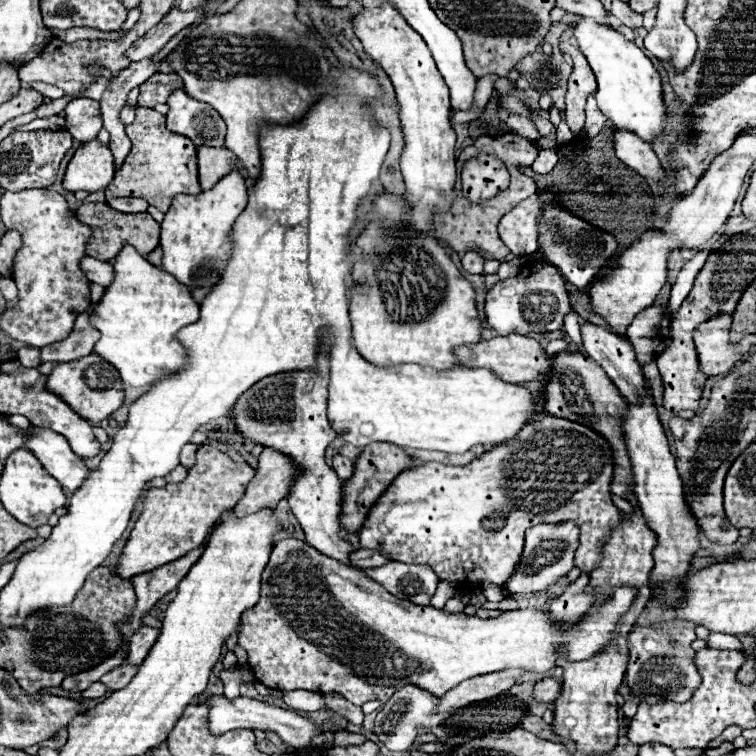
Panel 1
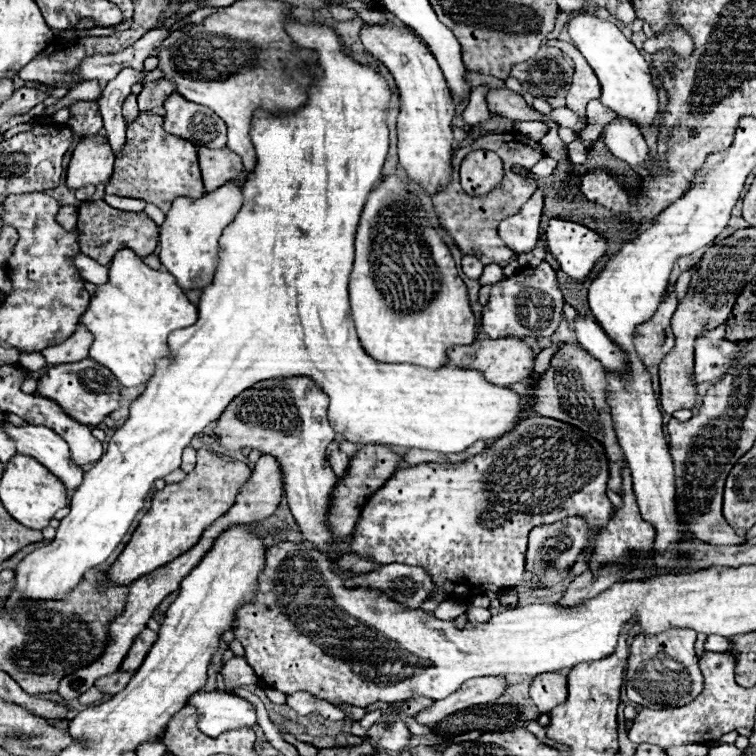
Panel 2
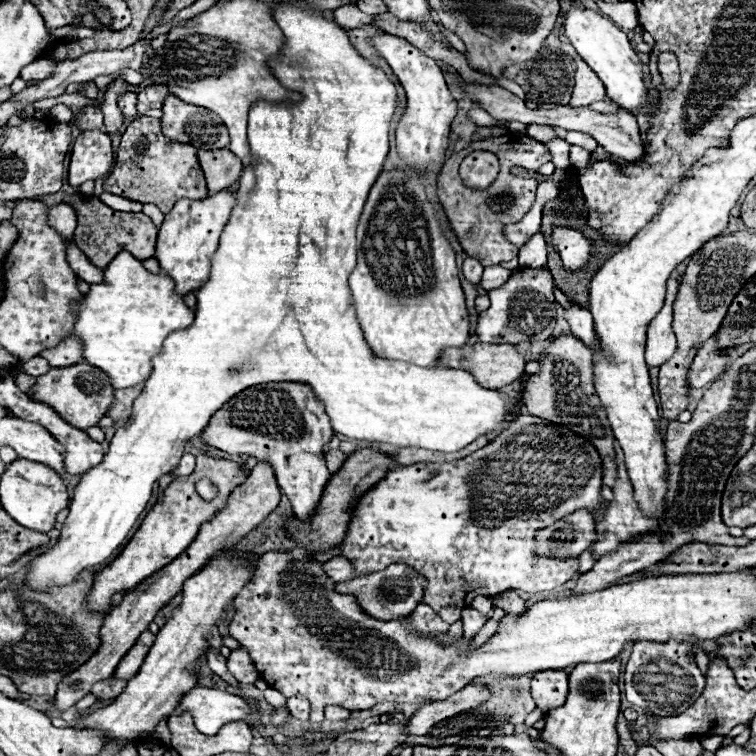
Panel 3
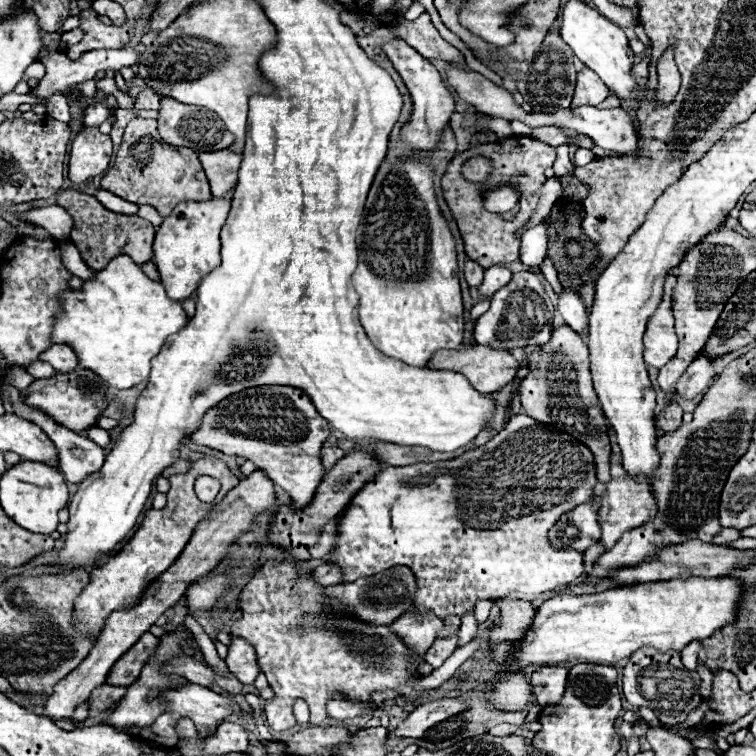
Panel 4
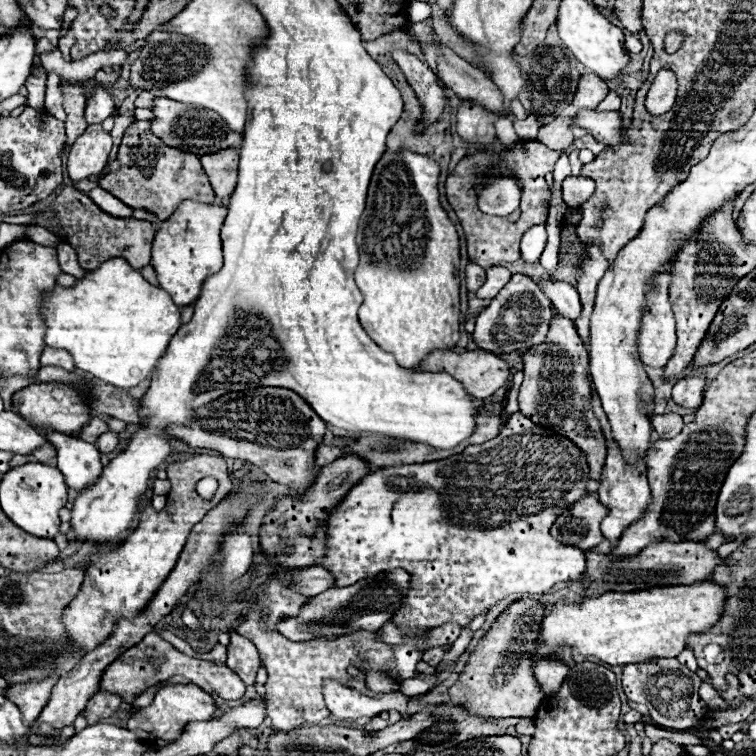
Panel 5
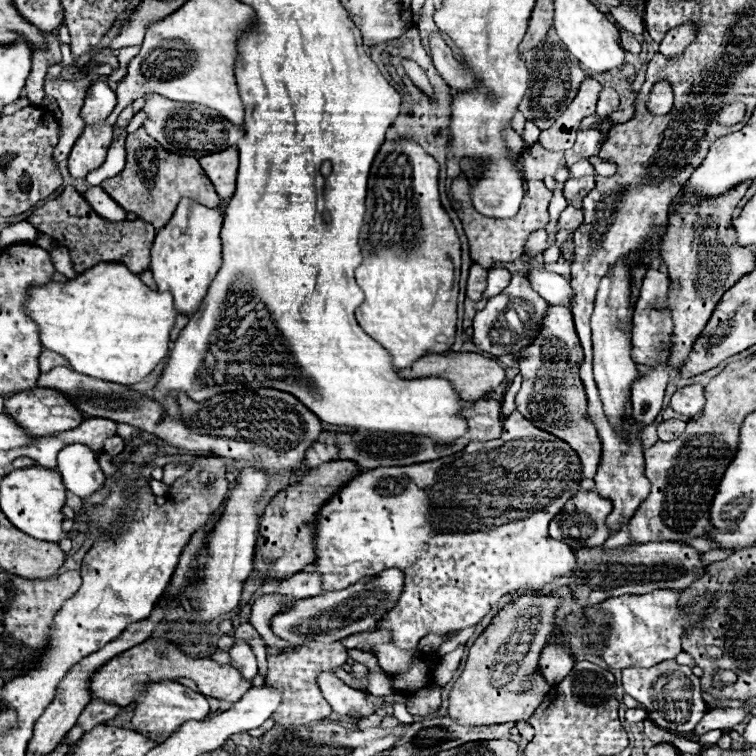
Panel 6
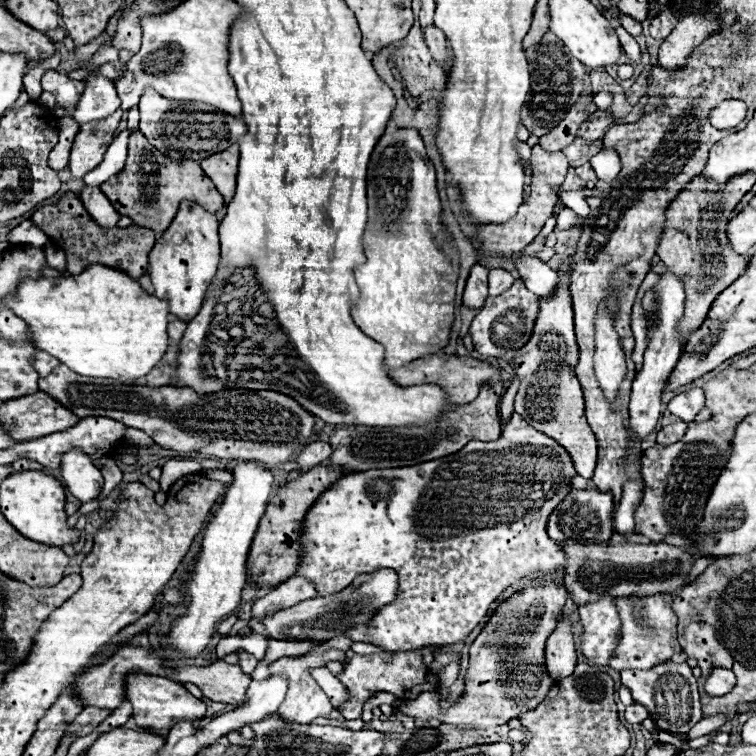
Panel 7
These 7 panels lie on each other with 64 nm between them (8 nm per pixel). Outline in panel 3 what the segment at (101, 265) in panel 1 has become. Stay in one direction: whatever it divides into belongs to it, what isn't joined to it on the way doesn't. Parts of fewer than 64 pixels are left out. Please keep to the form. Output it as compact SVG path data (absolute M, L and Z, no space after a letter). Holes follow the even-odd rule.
M68 244L68 248L66 248L66 260L68 260L70 268L76 272L78 278L82 278L82 280L86 280L90 284L102 282L102 270L100 268L94 268L86 260L86 256L74 244Z

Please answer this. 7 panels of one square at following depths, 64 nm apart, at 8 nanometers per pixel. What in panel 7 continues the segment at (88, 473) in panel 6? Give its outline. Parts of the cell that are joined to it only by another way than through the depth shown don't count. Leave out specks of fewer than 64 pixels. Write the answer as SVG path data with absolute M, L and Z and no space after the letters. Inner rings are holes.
M70 450L62 456L62 478L66 488L76 496L80 502L90 502L102 492L102 474L100 470L92 464L92 460L80 452L80 450Z

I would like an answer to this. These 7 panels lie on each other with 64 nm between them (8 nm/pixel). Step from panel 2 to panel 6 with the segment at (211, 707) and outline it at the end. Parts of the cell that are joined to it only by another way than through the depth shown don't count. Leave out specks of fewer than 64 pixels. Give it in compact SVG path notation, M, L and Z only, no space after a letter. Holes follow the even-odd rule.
M158 680L150 682L142 688L142 694L136 698L136 710L132 718L132 726L136 732L144 732L148 736L154 736L158 740L166 740L180 724L188 720L204 720L210 712L208 700L202 694L192 692L190 688L182 686L176 680Z

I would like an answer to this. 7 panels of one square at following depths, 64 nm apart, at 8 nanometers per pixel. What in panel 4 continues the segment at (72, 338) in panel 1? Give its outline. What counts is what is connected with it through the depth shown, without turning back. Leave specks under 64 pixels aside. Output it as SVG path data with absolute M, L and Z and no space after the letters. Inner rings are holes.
M54 344L48 350L44 350L40 354L42 362L52 364L58 372L72 372L78 368L78 358L72 352L70 346L62 346L62 344Z

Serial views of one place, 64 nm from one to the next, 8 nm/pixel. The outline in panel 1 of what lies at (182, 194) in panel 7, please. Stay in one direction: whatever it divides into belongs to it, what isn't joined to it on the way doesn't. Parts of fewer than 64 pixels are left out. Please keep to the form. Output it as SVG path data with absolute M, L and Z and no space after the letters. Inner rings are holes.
M136 108L136 120L126 126L132 150L116 170L112 184L106 188L106 198L144 198L150 206L168 212L176 194L200 194L196 146L186 136L166 130L164 116L152 108Z

